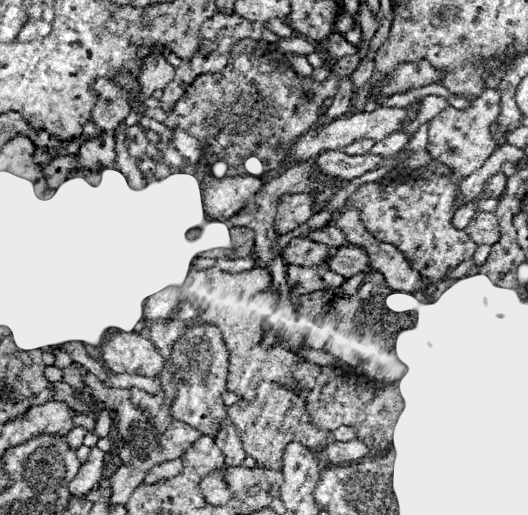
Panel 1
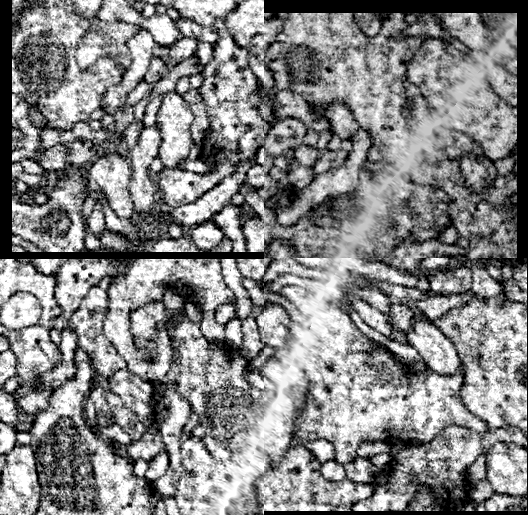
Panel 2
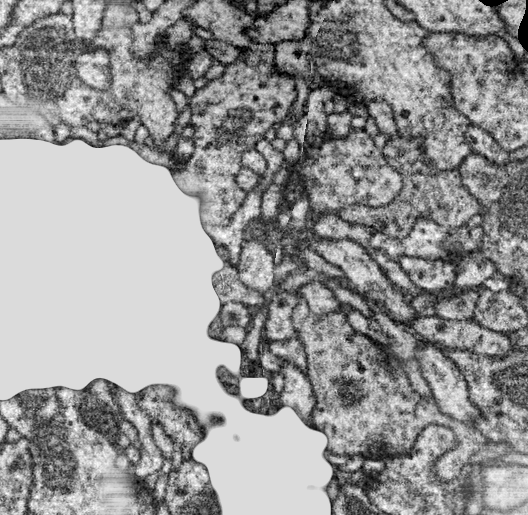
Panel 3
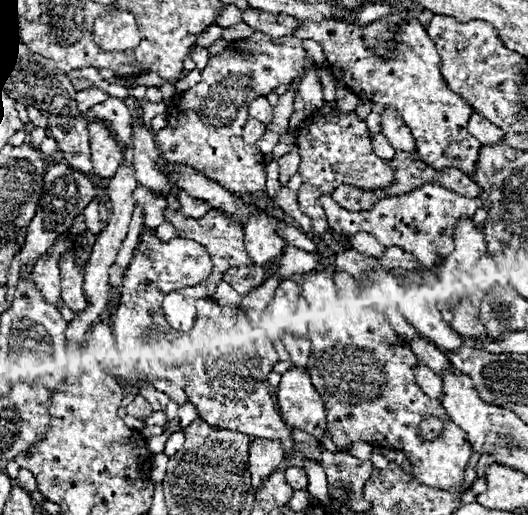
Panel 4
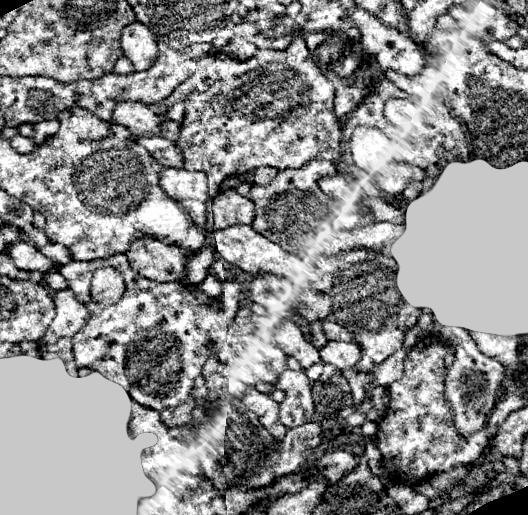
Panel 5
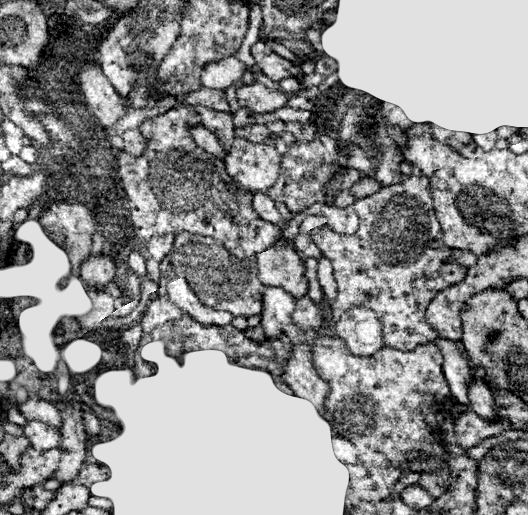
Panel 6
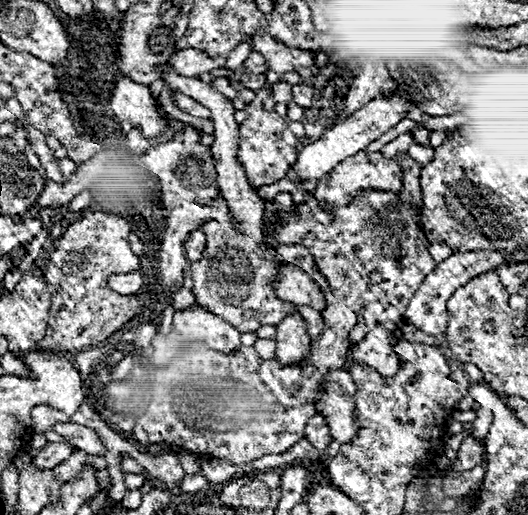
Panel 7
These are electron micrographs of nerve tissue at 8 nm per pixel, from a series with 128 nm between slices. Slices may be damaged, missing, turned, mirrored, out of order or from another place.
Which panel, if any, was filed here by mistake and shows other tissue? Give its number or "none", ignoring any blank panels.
none

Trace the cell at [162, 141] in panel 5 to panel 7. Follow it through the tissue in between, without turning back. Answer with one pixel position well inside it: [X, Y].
[317, 433]

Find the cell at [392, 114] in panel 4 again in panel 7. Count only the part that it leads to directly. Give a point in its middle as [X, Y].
[374, 258]

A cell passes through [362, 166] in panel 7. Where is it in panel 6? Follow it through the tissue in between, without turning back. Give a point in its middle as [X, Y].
[365, 186]

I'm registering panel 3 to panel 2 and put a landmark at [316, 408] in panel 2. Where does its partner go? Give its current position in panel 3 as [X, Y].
[309, 409]

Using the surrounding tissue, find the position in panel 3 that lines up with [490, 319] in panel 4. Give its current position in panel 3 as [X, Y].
[487, 325]

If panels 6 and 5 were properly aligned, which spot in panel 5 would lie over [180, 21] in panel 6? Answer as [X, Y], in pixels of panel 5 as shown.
[435, 427]

